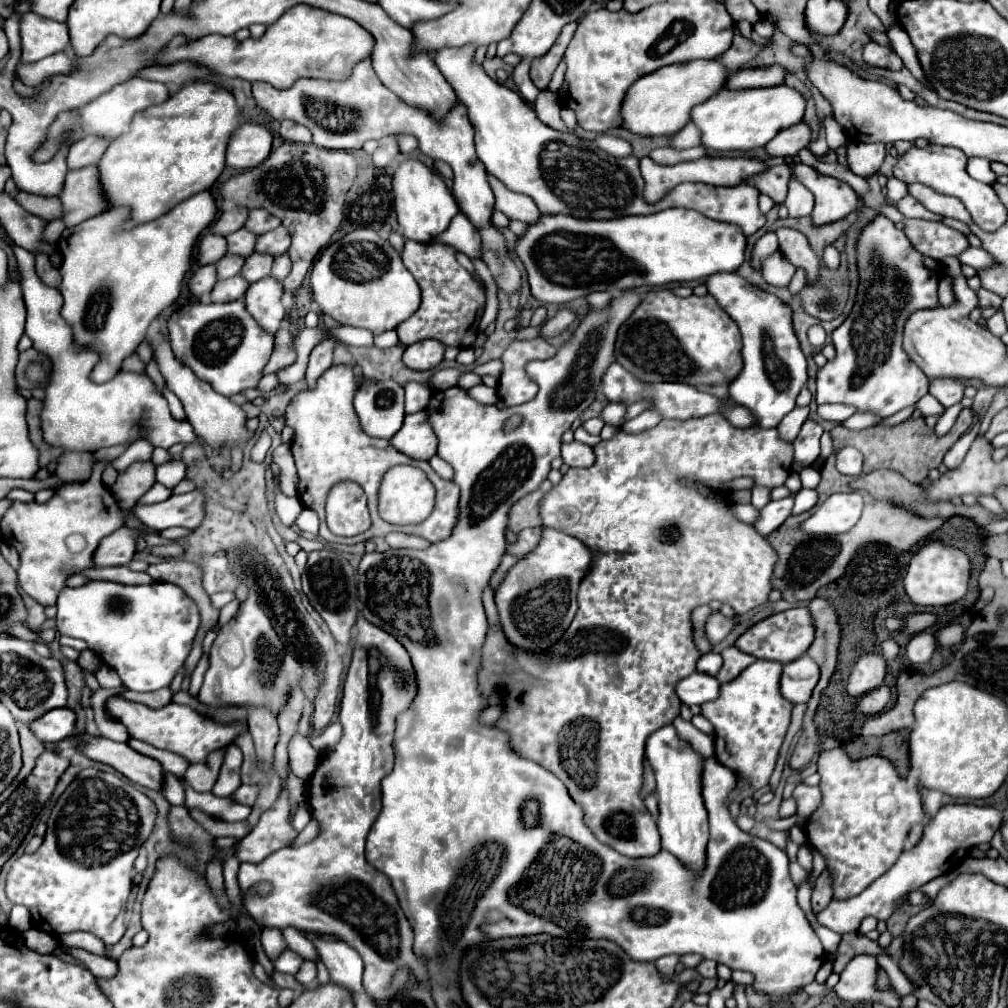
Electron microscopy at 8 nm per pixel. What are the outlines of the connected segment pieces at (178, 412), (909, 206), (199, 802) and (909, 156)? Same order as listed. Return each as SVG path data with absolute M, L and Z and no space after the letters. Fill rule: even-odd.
M165 389L165 399L169 401L169 411L171 411L171 415L175 415L177 421L185 421L183 405L181 405L181 401L179 401L179 399L169 391L169 389Z
M907 195L905 199L901 199L899 202L893 204L893 202L886 198L886 203L889 205L894 205L906 218L916 218L929 221L943 221L941 215L935 215L931 211L927 211L917 199L913 199L911 195Z
M183 781L183 785L185 785L185 807L187 809L199 807L199 811L215 815L223 821L243 821L251 813L251 807L239 805L239 803L231 801L229 797L221 799L221 797L215 797L213 793L197 793L185 781Z
M911 145L897 159L897 163L893 167L893 175L897 179L905 181L907 185L923 183L941 195L950 195L961 199L975 224L983 231L995 231L995 229L999 229L999 225L1005 223L1007 209L999 201L999 197L991 185L979 183L973 177L969 177L969 173L965 171L965 165L967 165L967 155L957 147L943 147L943 145L915 147L915 145Z

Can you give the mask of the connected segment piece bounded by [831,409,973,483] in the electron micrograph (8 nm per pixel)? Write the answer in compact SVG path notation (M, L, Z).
M963 409L953 429L945 437L937 437L933 429L925 425L923 419L913 419L913 417L907 419L903 425L895 425L895 427L877 425L877 427L869 427L861 431L851 431L851 429L845 429L843 425L837 425L835 429L831 429L831 437L833 437L833 443L845 443L863 451L863 457L865 457L863 473L871 473L875 471L875 467L887 467L887 469L899 471L901 475L907 475L911 483L921 483L927 479L927 473L931 467L941 465L947 449L971 427L971 421L973 421L973 411Z

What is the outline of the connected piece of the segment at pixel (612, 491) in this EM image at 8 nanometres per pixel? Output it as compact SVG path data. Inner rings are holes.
M707 415L701 419L689 419L689 421L675 421L675 419L663 419L655 429L637 433L637 435L629 435L625 431L619 431L613 439L609 441L601 441L595 447L595 455L597 461L593 467L589 469L569 469L563 479L547 493L543 495L539 513L543 519L545 527L553 527L557 531L563 531L567 535L579 535L579 541L585 543L591 553L591 569L589 573L583 577L581 587L579 587L579 611L573 619L573 623L569 625L569 629L563 633L563 639L559 639L551 649L543 651L543 653L533 653L533 651L525 651L519 649L517 645L511 645L503 633L503 629L499 625L489 625L485 643L481 647L481 667L479 667L479 691L483 693L483 699L487 701L493 693L501 695L503 701L503 715L497 719L495 727L503 729L505 733L509 733L509 745L513 753L519 753L521 757L533 759L535 763L543 765L545 769L549 769L551 773L555 773L565 787L569 789L569 795L585 809L585 821L591 827L591 831L595 833L595 837L613 847L615 851L619 851L625 857L631 859L639 859L639 857L653 857L661 851L659 845L659 833L657 833L657 825L651 817L651 813L647 811L647 807L643 805L643 801L639 799L639 789L643 783L643 749L645 749L645 741L647 737L657 731L659 727L671 725L675 717L679 717L679 709L681 709L681 701L675 695L673 685L691 675L695 671L695 665L701 657L701 653L695 649L693 645L693 635L691 635L691 611L697 605L707 605L709 601L719 600L722 603L729 603L737 615L743 615L745 611L763 605L767 601L767 595L771 591L771 573L773 573L773 565L777 561L775 551L771 549L771 545L765 541L765 537L761 537L751 525L737 521L729 509L727 509L727 501L723 499L723 483L731 481L735 477L751 477L755 481L757 487L781 487L785 483L785 479L791 473L791 459L793 459L793 449L791 443L785 443L779 439L775 429L739 429L733 427L723 415ZM691 477L691 481L707 485L711 495L703 495L699 491L693 489L685 489L683 487L683 479Z

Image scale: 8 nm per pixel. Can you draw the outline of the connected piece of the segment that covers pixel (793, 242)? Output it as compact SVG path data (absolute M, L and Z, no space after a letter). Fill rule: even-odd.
M789 227L777 229L775 235L779 237L781 253L785 253L795 267L803 267L807 271L807 281L815 283L819 275L819 261L815 261L815 251L809 247L807 237Z

